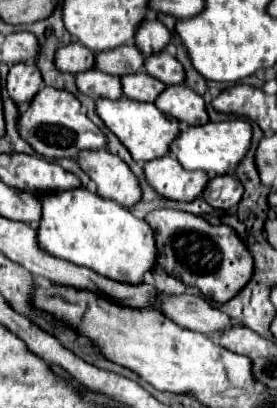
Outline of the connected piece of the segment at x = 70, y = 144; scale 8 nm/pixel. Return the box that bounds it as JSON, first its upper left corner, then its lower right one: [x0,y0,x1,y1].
[18,86,106,160]

